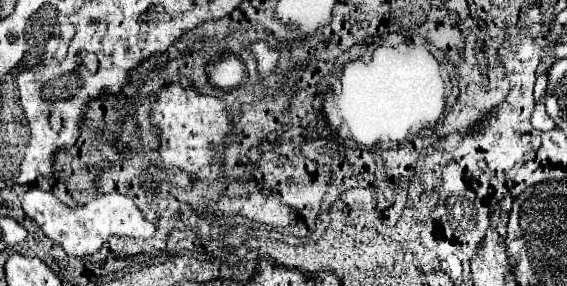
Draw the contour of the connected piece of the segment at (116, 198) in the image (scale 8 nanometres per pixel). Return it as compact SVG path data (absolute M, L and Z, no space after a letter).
M32 188L24 194L22 208L24 208L24 214L28 218L38 222L40 230L52 242L62 246L66 254L78 256L78 258L88 256L88 254L96 254L108 236L116 234L116 236L130 236L130 238L152 238L156 232L154 224L144 220L138 206L128 196L124 196L120 192L100 194L84 206L70 208L64 202L60 202L52 192Z

